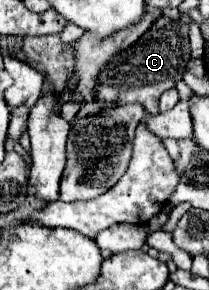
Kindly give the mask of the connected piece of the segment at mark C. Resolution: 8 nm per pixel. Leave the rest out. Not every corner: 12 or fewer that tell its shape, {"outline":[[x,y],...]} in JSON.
{"outline":[[162,16],[98,74],[100,106],[138,102],[162,92],[190,60],[186,20]]}

